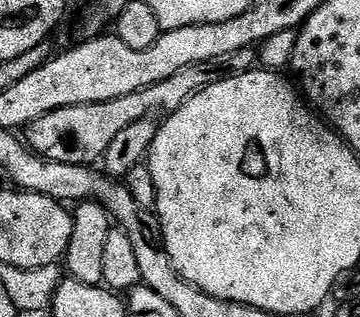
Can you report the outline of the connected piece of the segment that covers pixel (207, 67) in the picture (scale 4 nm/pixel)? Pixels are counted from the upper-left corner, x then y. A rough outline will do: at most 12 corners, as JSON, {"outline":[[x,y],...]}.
{"outline":[[253,48],[192,63],[120,99],[57,109],[25,144],[47,161],[93,166],[124,127],[175,113],[255,65]]}

